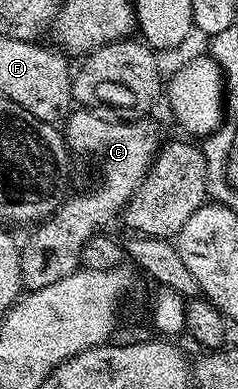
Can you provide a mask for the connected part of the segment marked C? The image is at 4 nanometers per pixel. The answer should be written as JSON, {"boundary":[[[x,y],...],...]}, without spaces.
{"boundary":[[[74,110],[71,111],[70,115],[66,117],[64,121],[64,139],[66,142],[67,149],[71,153],[77,154],[77,152],[90,152],[90,156],[94,159],[94,168],[98,171],[98,185],[95,186],[91,192],[82,192],[79,196],[71,195],[69,198],[62,201],[62,205],[58,209],[56,209],[51,216],[46,217],[45,220],[41,221],[33,229],[34,232],[30,237],[25,241],[24,239],[20,244],[20,251],[22,257],[20,258],[20,270],[22,271],[22,287],[26,290],[33,290],[35,288],[43,288],[44,286],[52,286],[52,282],[60,282],[60,278],[68,278],[68,274],[72,274],[73,272],[79,271],[80,265],[82,263],[82,251],[84,250],[84,242],[88,242],[88,238],[90,236],[95,235],[99,231],[98,228],[101,226],[105,220],[110,220],[119,215],[122,209],[125,208],[126,204],[129,200],[134,196],[135,190],[142,185],[142,179],[147,176],[150,172],[150,167],[154,165],[154,157],[157,156],[158,150],[160,147],[160,139],[158,140],[158,128],[153,124],[152,121],[146,120],[150,118],[114,118],[118,120],[109,120],[109,115],[103,114],[98,110]]]}

